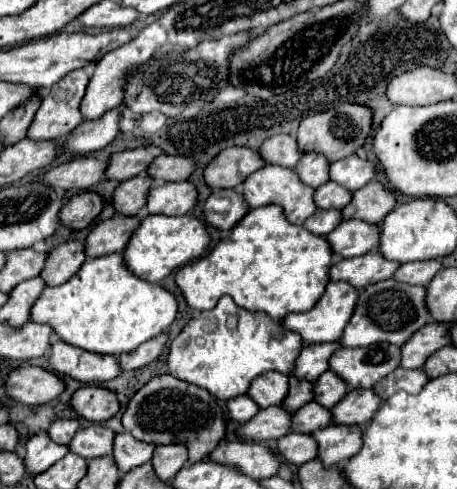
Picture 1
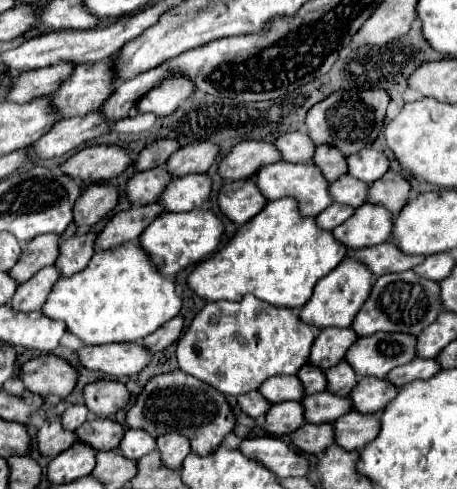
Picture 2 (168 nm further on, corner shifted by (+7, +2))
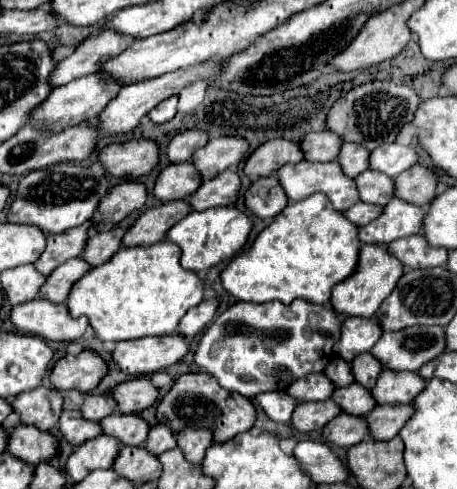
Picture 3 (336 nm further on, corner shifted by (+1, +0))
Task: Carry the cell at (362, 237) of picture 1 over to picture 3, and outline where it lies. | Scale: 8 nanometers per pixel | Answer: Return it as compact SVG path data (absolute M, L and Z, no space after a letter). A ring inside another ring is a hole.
M393 198L381 212L379 218L375 218L371 224L359 228L359 240L361 244L389 244L397 238L389 236L411 236L419 234L419 224L423 220L425 208L413 206L405 200Z

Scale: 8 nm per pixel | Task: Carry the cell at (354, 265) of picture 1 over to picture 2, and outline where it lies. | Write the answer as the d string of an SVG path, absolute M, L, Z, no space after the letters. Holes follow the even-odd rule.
M391 240L379 246L371 246L371 248L351 250L347 256L355 256L357 260L365 262L375 276L383 276L389 272L405 272L425 260L425 258L401 254L401 250L397 250L397 246L393 246Z

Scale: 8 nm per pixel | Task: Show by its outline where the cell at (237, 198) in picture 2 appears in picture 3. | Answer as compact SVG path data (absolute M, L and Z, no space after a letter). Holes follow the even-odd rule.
M275 176L255 180L245 192L245 208L265 222L271 222L287 202L289 200L283 196L283 188L279 188Z

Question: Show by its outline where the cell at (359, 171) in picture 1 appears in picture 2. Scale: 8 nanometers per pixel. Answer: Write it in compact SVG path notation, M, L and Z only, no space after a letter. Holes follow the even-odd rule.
M363 148L361 152L347 158L349 174L363 180L363 182L375 182L389 170L389 158L381 150Z

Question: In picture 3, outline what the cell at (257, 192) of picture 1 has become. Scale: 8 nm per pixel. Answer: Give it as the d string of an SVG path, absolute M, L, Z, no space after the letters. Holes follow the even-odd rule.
M301 160L297 164L285 164L283 168L277 170L277 180L279 180L279 184L285 190L289 200L303 200L303 198L307 198L315 192L321 192L321 194L327 196L329 204L339 212L345 212L347 208L351 208L353 204L359 202L355 180L343 176L341 166L335 160L333 162L307 162L307 160Z

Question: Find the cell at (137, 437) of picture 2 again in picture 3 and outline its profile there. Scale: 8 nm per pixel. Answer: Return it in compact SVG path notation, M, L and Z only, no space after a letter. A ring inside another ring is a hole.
M157 424L149 430L149 436L147 436L147 442L145 442L145 448L147 452L151 452L153 456L159 456L163 454L165 450L171 450L175 448L177 442L175 442L175 434L163 426L163 424Z

